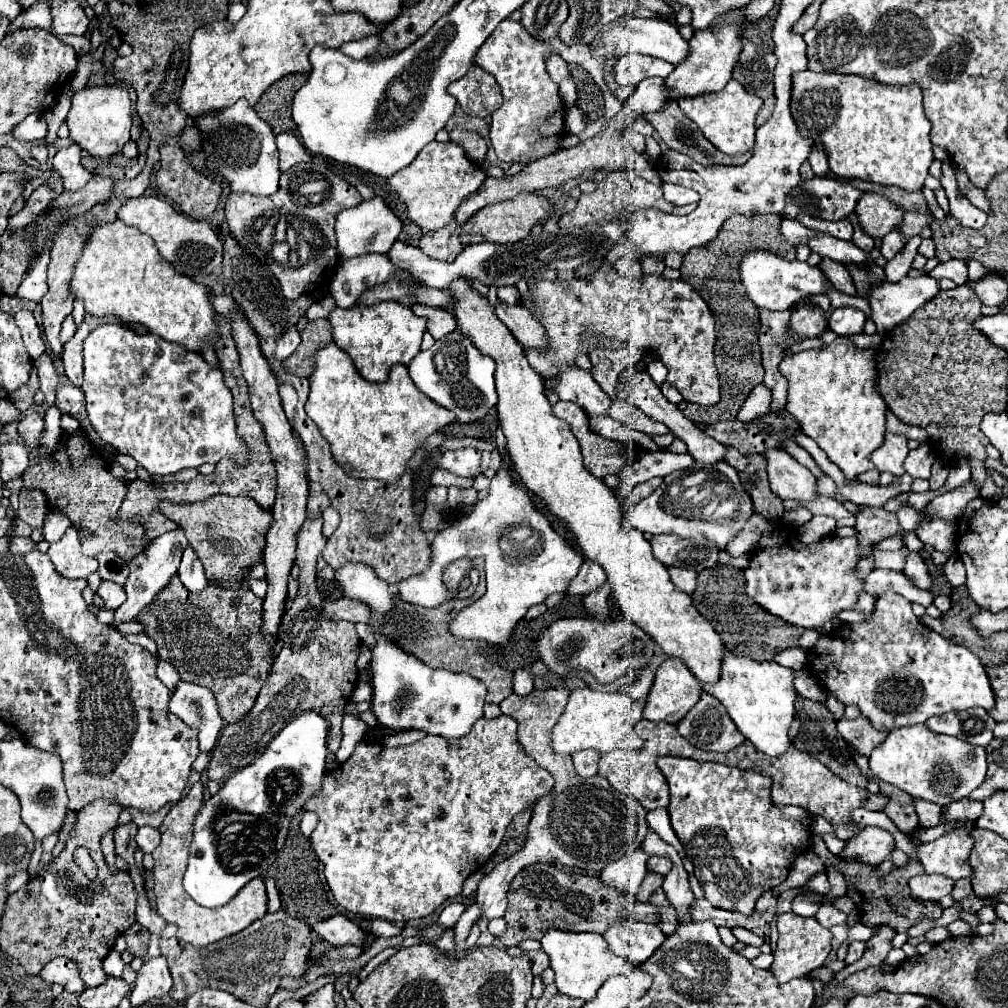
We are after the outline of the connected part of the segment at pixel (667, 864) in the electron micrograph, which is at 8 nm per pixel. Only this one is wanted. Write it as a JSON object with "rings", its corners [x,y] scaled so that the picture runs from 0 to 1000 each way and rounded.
{"rings":[[[644,850],[642,854],[642,860],[654,868],[662,868],[668,860],[668,856],[664,852],[658,852],[658,850]]]}

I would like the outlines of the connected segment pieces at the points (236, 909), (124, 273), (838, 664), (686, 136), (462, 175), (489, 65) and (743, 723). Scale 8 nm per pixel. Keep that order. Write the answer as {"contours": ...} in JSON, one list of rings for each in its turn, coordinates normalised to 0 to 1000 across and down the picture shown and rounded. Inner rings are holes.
{"contours":[[[[191,777],[188,787],[170,801],[170,805],[166,807],[162,818],[158,820],[160,824],[160,838],[152,844],[152,852],[154,852],[154,860],[152,860],[152,888],[154,888],[154,902],[156,906],[164,912],[164,916],[172,916],[176,918],[176,930],[184,936],[189,936],[191,939],[203,939],[209,938],[221,930],[227,930],[231,926],[241,924],[245,918],[249,918],[251,914],[259,912],[265,906],[265,886],[263,886],[263,876],[261,872],[251,872],[249,876],[245,876],[245,880],[241,880],[241,884],[237,884],[237,888],[233,888],[233,892],[221,900],[215,902],[205,902],[195,898],[182,882],[180,872],[182,872],[182,860],[186,858],[186,846],[188,846],[188,822],[191,818],[193,809],[197,807],[199,799],[201,799],[201,777]]],[[[118,217],[114,221],[100,223],[90,231],[90,235],[88,235],[86,243],[82,245],[82,251],[74,263],[70,287],[72,287],[74,295],[82,297],[86,311],[90,311],[94,314],[114,313],[122,320],[140,320],[150,330],[162,334],[164,338],[178,340],[193,350],[201,350],[203,342],[213,346],[213,340],[219,336],[219,332],[217,332],[219,320],[217,320],[215,309],[209,301],[209,287],[191,277],[176,273],[176,269],[170,265],[170,261],[166,261],[156,251],[156,245],[148,233],[138,231],[134,225],[128,225]]],[[[878,588],[870,592],[868,608],[864,616],[854,620],[832,620],[822,630],[816,630],[814,636],[807,642],[803,650],[801,662],[813,672],[820,686],[826,686],[832,695],[838,699],[852,699],[854,707],[870,721],[870,723],[888,723],[894,719],[918,717],[926,709],[938,709],[941,705],[975,701],[985,703],[987,688],[983,686],[983,678],[979,674],[977,662],[971,652],[949,638],[939,636],[926,624],[918,622],[904,606],[904,598],[888,588]]],[[[664,100],[656,110],[638,114],[654,132],[654,136],[670,150],[680,152],[693,160],[695,164],[735,164],[743,158],[745,152],[737,152],[733,156],[717,154],[707,146],[693,126],[674,108],[672,100]]],[[[428,140],[416,150],[408,164],[394,170],[384,182],[388,189],[394,191],[398,199],[404,203],[404,211],[410,221],[414,221],[418,227],[434,229],[443,221],[451,219],[451,209],[455,201],[459,201],[463,193],[473,189],[479,184],[479,180],[481,180],[479,168],[467,162],[453,142]]],[[[501,19],[471,57],[471,63],[493,78],[499,92],[499,104],[487,114],[487,144],[497,160],[523,164],[555,148],[561,126],[561,106],[555,96],[555,86],[541,68],[543,59],[551,53],[545,43],[525,37],[519,25]]],[[[719,648],[717,652],[717,664],[715,664],[715,674],[709,680],[695,680],[701,688],[709,689],[723,705],[723,711],[729,715],[731,723],[739,729],[739,733],[743,733],[753,745],[757,745],[759,749],[765,751],[773,751],[779,745],[783,745],[787,741],[787,731],[783,729],[785,717],[789,713],[789,695],[791,695],[791,684],[787,680],[789,676],[789,664],[777,662],[769,656],[759,656],[759,658],[751,658],[743,652],[731,652],[727,648]]]]}

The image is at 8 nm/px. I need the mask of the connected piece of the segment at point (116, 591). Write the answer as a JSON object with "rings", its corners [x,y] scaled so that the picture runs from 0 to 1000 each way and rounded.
{"rings":[[[102,576],[96,584],[96,590],[102,594],[104,598],[104,604],[116,604],[120,602],[120,598],[124,596],[124,584],[116,578],[110,578],[110,576]]]}

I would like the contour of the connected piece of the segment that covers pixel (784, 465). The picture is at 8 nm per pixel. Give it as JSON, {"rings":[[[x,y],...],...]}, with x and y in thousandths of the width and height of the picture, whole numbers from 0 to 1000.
{"rings":[[[767,445],[757,449],[761,453],[761,469],[765,485],[775,495],[789,495],[803,499],[811,493],[811,473],[795,459],[791,459],[781,447]]]}

